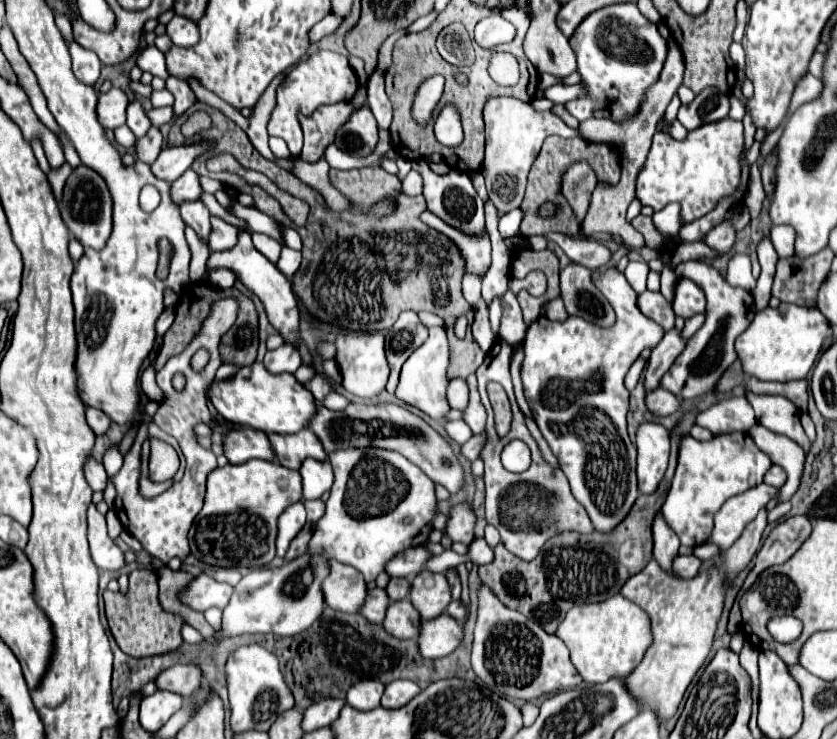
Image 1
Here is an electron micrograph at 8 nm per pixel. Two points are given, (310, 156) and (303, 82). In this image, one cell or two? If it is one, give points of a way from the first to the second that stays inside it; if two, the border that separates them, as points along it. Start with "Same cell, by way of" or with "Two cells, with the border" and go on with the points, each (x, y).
Two cells, with the border (299, 156), (303, 144), (299, 117), (301, 115), (309, 116), (315, 109), (323, 105), (351, 102)

